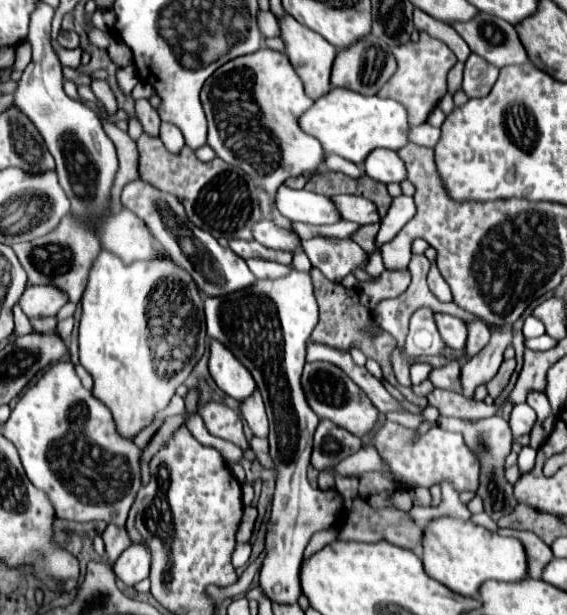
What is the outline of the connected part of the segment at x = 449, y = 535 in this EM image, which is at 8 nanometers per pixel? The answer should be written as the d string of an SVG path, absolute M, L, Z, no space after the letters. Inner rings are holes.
M453 516L433 518L425 526L423 540L423 566L425 572L463 596L477 596L479 586L485 580L505 580L515 582L527 576L525 570L525 550L519 540L499 536L473 524L471 520L461 520Z

